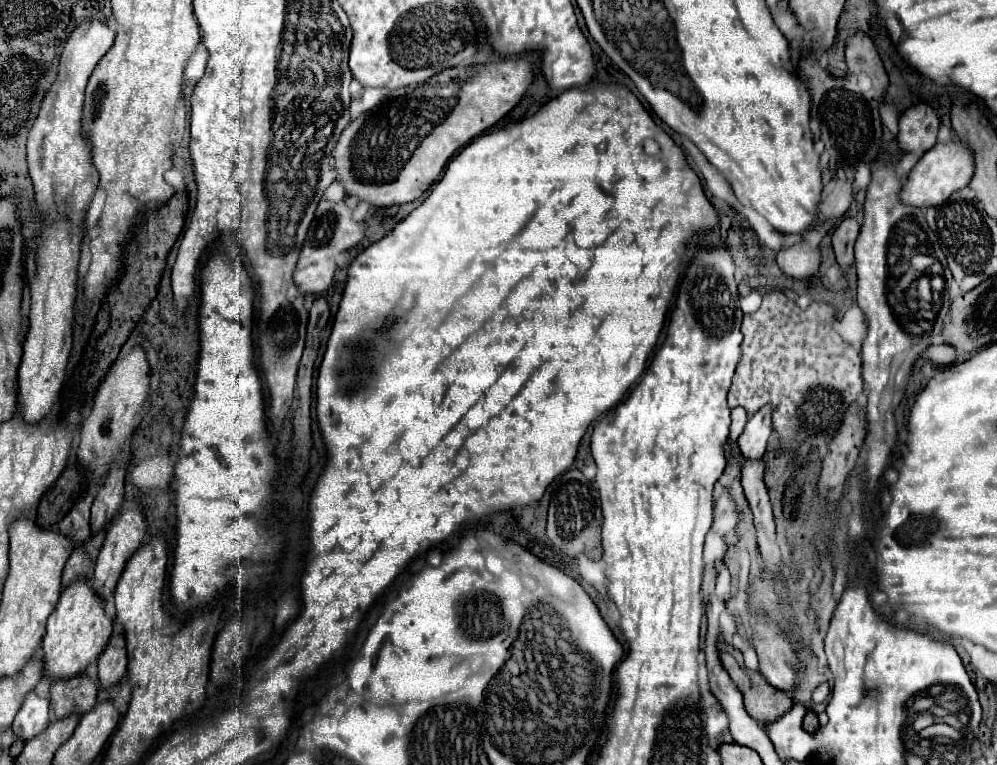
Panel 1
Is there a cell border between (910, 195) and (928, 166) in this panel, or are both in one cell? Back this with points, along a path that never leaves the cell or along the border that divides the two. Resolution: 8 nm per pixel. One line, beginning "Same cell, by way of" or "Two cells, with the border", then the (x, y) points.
Same cell, by way of (917, 179)

